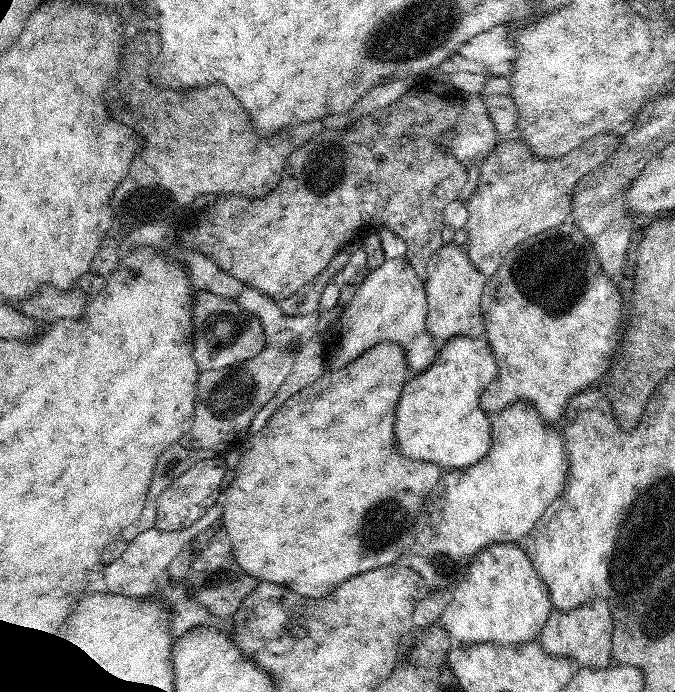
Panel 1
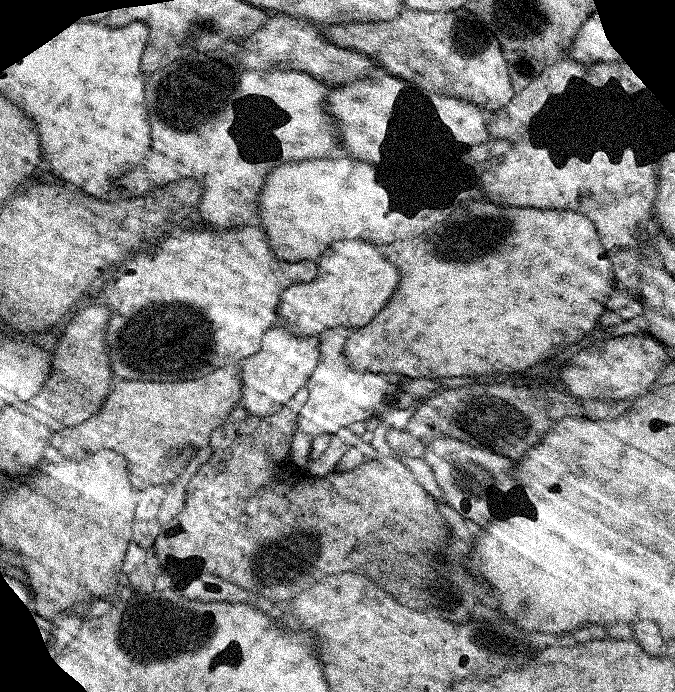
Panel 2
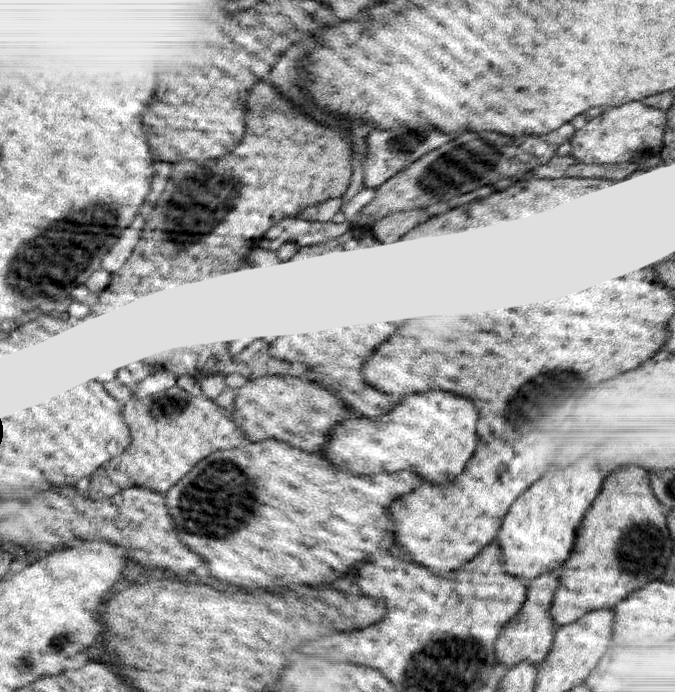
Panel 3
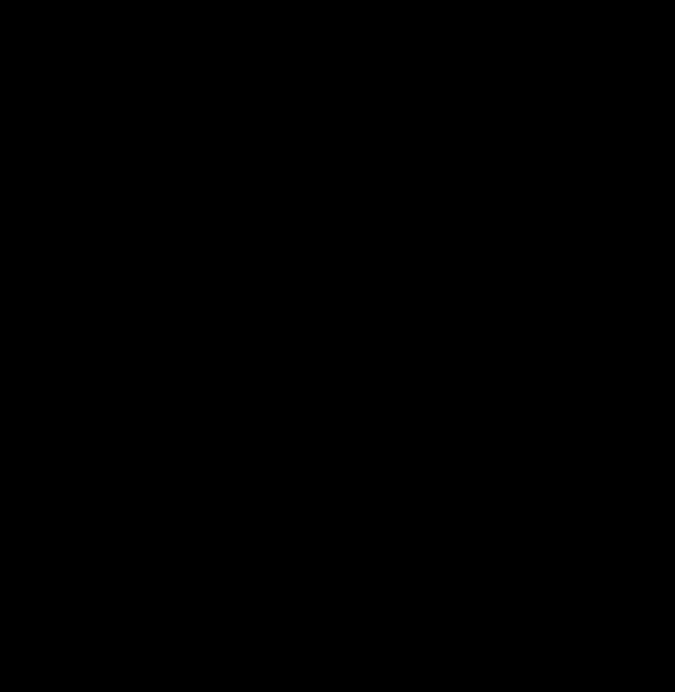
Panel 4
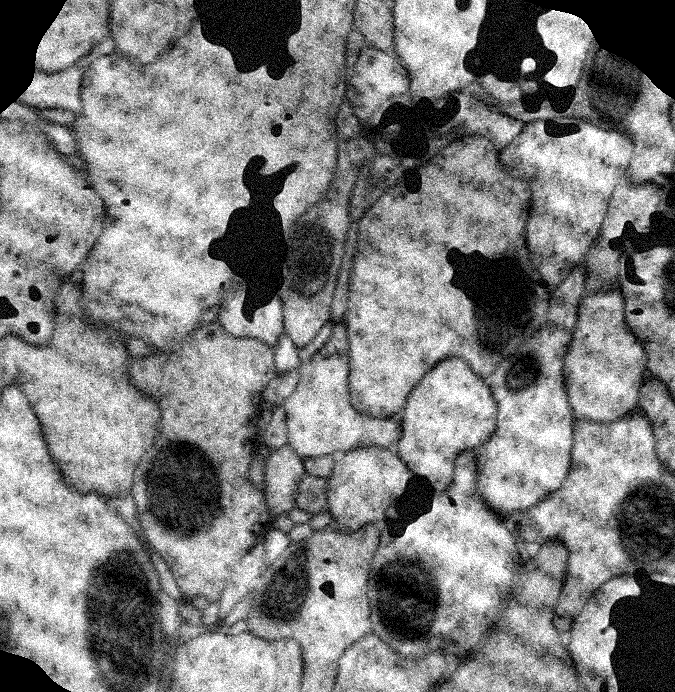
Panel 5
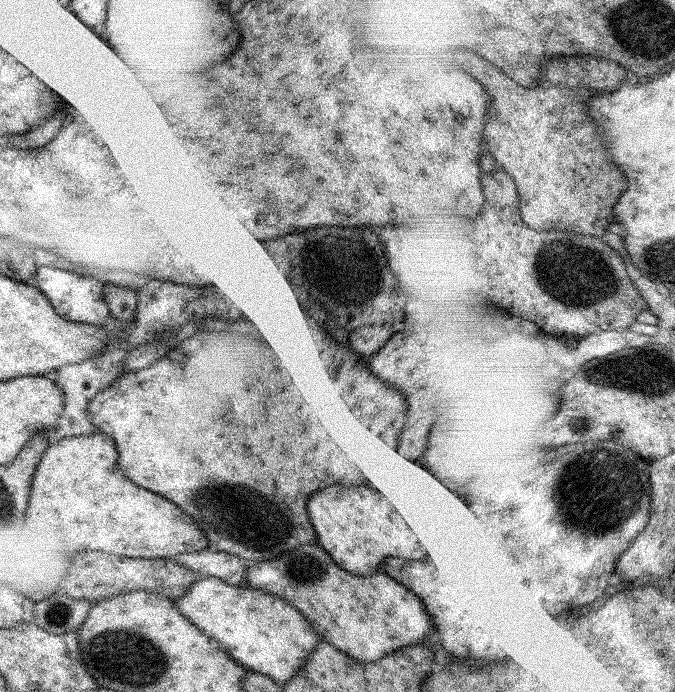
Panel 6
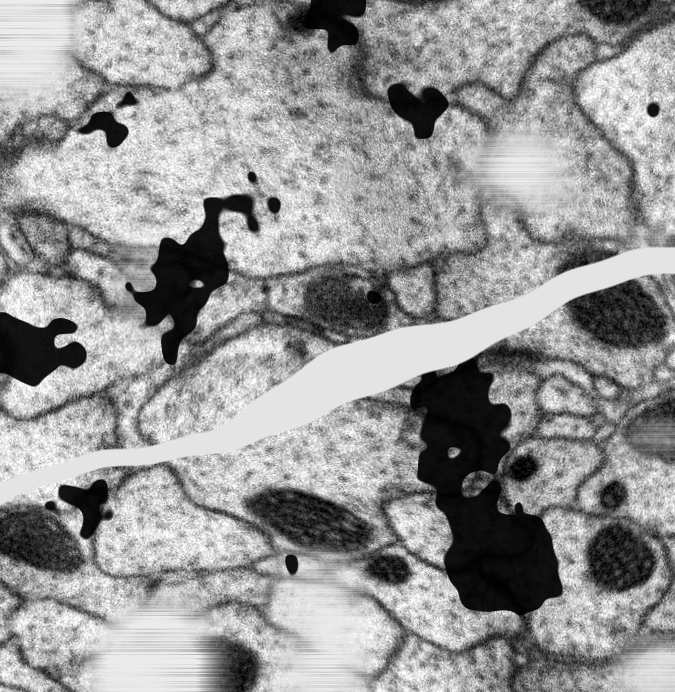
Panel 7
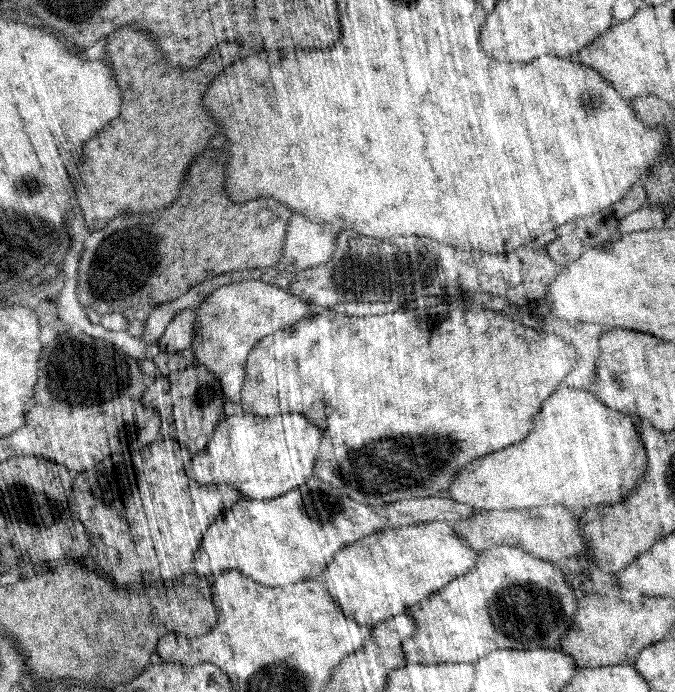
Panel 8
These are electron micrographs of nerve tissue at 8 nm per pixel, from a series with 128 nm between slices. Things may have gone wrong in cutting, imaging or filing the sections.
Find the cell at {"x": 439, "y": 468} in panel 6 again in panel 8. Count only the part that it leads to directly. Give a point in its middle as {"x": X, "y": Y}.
{"x": 190, "y": 404}

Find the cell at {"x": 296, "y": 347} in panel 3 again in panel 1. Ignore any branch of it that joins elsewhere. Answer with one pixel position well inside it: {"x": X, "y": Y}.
{"x": 392, "y": 300}

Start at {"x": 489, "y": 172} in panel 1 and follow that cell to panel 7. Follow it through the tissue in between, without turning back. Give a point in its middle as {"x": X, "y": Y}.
{"x": 670, "y": 457}

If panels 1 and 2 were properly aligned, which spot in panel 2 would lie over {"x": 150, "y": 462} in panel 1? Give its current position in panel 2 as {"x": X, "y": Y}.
{"x": 625, "y": 426}

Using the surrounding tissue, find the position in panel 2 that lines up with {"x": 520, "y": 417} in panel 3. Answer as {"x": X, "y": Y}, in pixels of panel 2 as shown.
{"x": 421, "y": 238}

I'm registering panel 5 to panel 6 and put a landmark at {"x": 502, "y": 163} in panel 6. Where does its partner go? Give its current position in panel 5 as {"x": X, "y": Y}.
{"x": 124, "y": 374}

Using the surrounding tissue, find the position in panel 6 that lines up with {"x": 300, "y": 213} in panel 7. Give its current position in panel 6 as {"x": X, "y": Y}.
{"x": 303, "y": 176}

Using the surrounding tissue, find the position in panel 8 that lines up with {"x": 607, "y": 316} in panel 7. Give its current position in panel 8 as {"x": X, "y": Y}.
{"x": 144, "y": 261}

